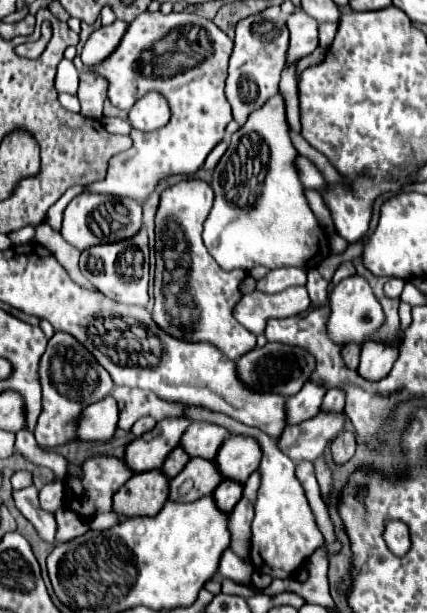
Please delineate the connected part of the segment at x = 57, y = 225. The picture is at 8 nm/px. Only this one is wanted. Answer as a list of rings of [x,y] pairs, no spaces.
[[[75,185],[69,188],[62,197],[52,205],[46,215],[46,221],[53,227],[53,229],[60,231],[62,219],[63,219],[63,212],[68,205],[68,203],[73,199],[75,196],[84,192],[84,186]]]

